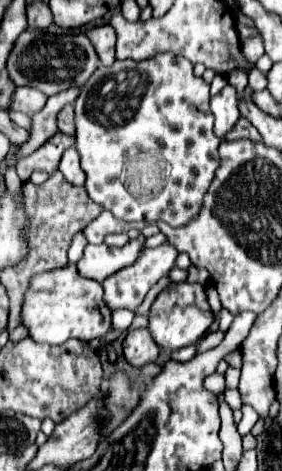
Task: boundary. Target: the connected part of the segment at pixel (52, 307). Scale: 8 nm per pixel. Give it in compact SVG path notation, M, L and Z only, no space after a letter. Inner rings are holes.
M66 265L30 279L26 299L20 311L20 325L36 343L60 345L68 339L100 339L110 331L110 309L102 301L102 285L78 275L76 265Z

